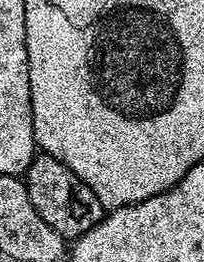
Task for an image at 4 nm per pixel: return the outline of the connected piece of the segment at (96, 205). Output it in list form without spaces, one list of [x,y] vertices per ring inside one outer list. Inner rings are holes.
[[[40,152],[31,160],[25,174],[25,184],[29,191],[29,203],[37,207],[37,215],[41,215],[41,219],[45,219],[45,223],[49,223],[49,227],[53,227],[53,231],[57,231],[57,235],[64,239],[85,235],[85,231],[97,227],[99,220],[105,216],[101,199],[93,195],[89,183],[85,183],[73,170],[65,167],[65,163],[50,157],[48,153]]]

